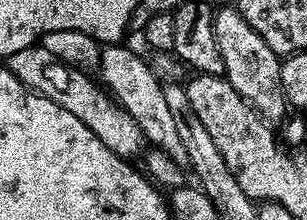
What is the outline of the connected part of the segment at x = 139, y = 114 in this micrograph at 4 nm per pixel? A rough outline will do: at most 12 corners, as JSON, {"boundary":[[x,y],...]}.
{"boundary":[[126,43],[99,53],[104,89],[152,149],[187,164],[154,67]]}

